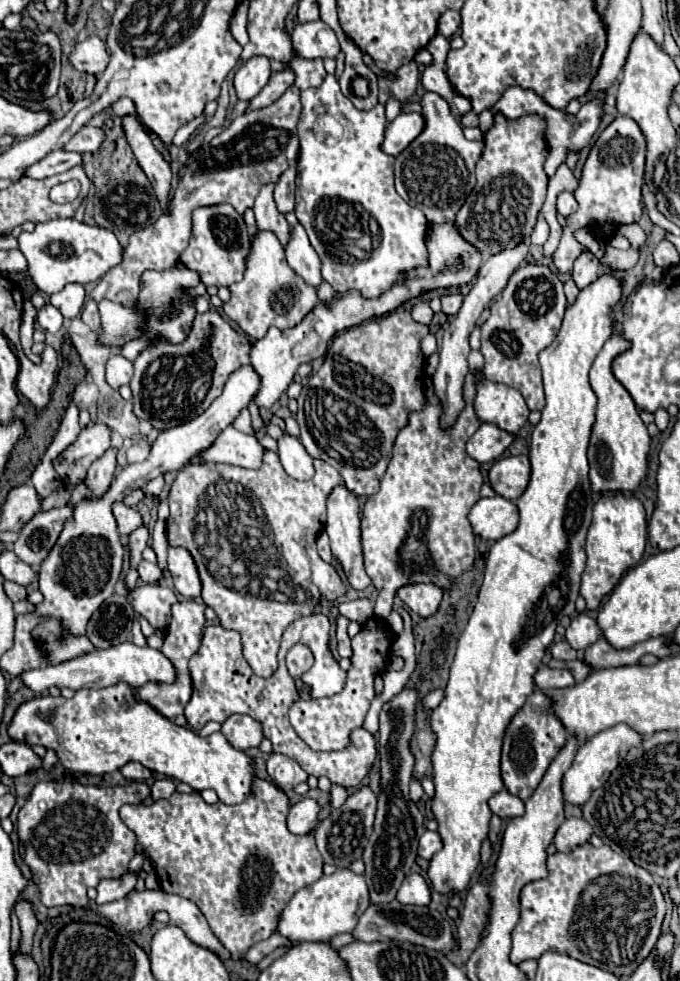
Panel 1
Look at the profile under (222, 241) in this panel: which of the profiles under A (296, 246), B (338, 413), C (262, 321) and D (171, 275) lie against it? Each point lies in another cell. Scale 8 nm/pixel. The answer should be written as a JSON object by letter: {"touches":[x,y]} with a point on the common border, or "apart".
{"A":"apart","B":"apart","C":{"touches":[243,260]},"D":{"touches":[194,271]}}

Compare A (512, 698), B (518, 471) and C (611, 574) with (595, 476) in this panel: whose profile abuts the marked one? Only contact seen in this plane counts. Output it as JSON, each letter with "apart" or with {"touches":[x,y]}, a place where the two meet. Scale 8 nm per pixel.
{"A":{"touches":[595,408]},"B":"apart","C":{"touches":[618,492]}}

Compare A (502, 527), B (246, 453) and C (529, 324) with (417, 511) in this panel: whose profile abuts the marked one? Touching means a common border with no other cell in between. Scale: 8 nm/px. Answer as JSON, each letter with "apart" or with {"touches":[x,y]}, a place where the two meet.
{"A":{"touches":[470,522]},"B":"apart","C":{"touches":[483,363]}}

